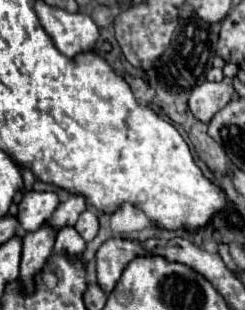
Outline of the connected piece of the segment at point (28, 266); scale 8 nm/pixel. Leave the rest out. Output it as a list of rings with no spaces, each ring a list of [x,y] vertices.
[[[45,224],[35,232],[27,232],[25,236],[25,252],[21,254],[21,268],[19,268],[19,282],[27,294],[35,290],[35,274],[45,266],[47,258],[53,252],[55,232]]]

